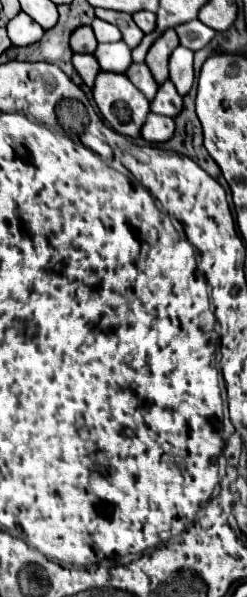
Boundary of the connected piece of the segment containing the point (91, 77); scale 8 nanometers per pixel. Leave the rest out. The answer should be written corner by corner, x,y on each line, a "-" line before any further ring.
73,54
73,66
83,78
83,82
91,88
95,82
95,76
99,74
97,60
93,60
93,54

